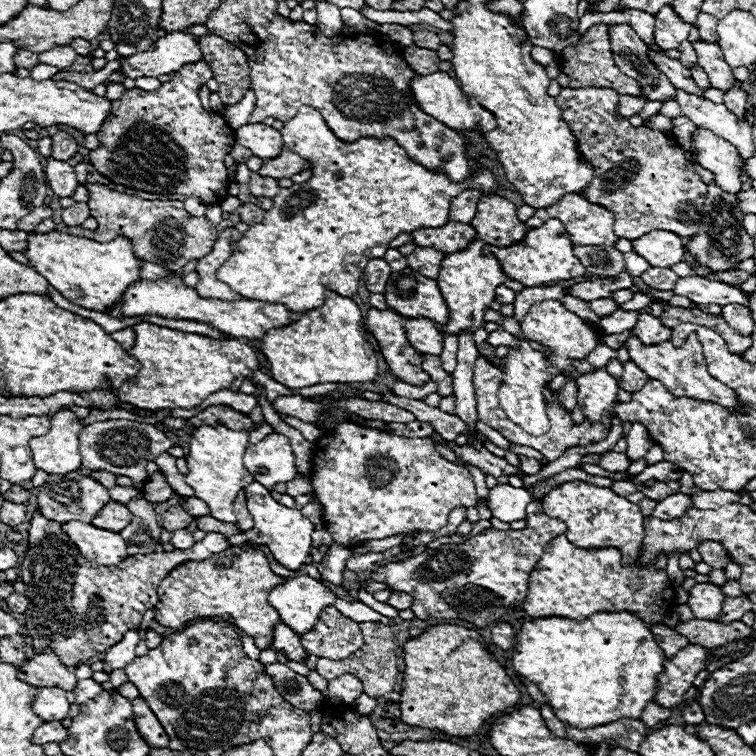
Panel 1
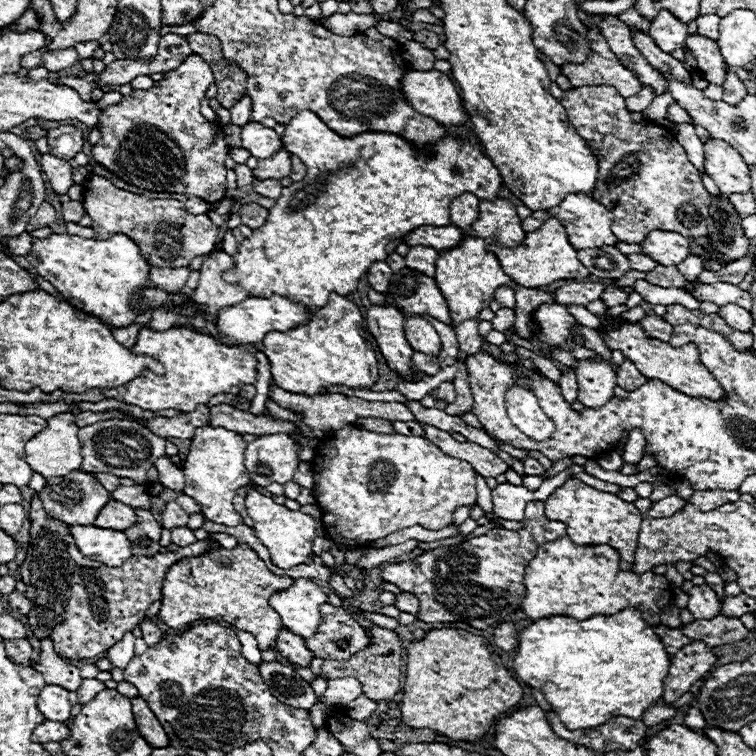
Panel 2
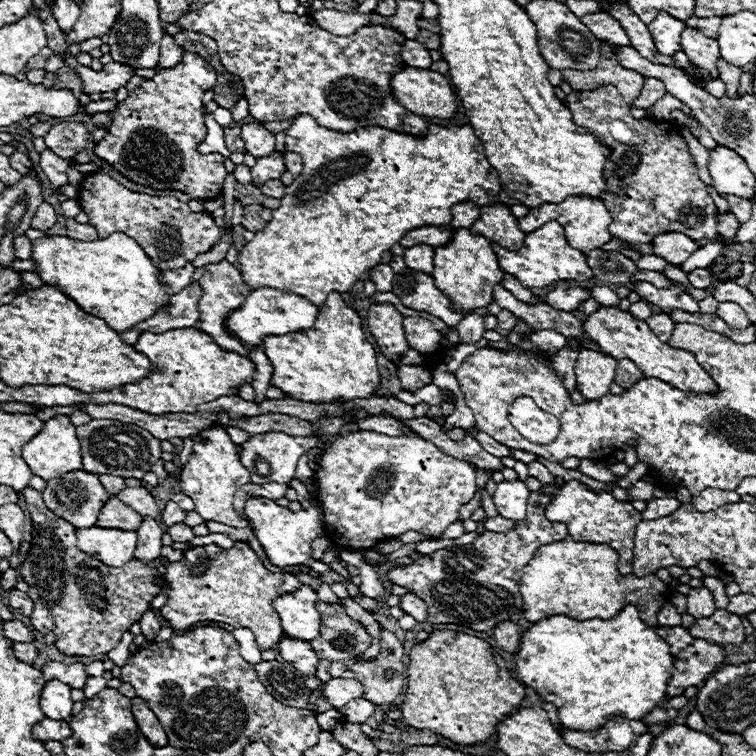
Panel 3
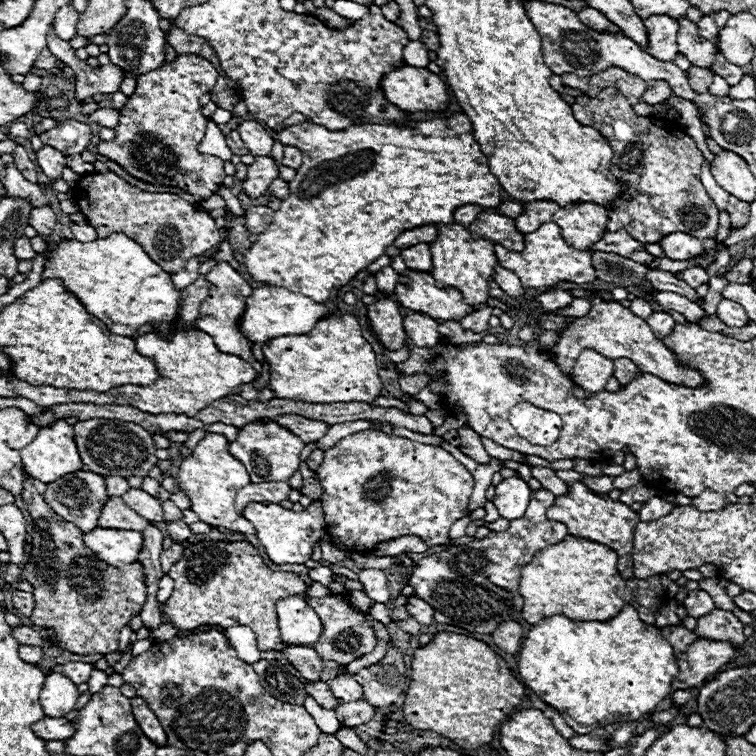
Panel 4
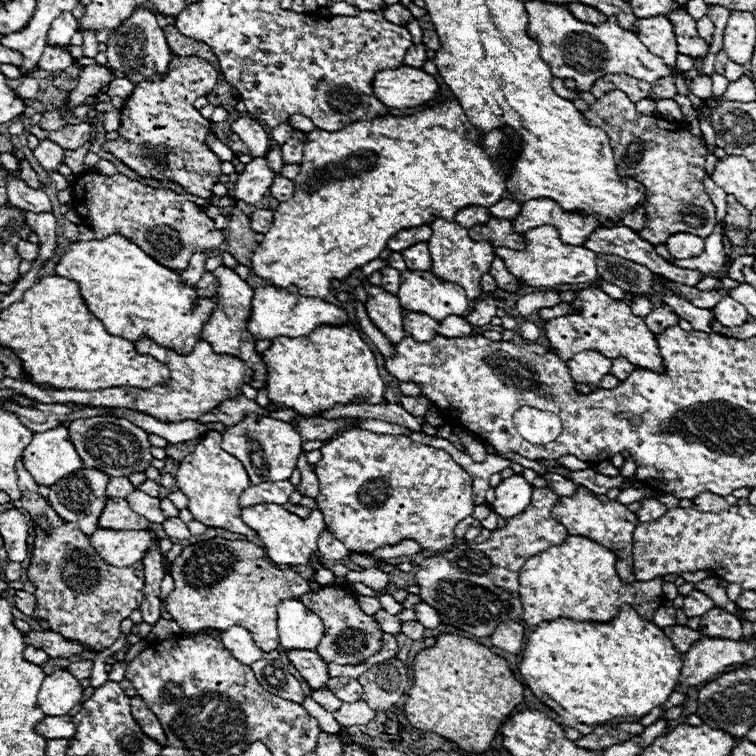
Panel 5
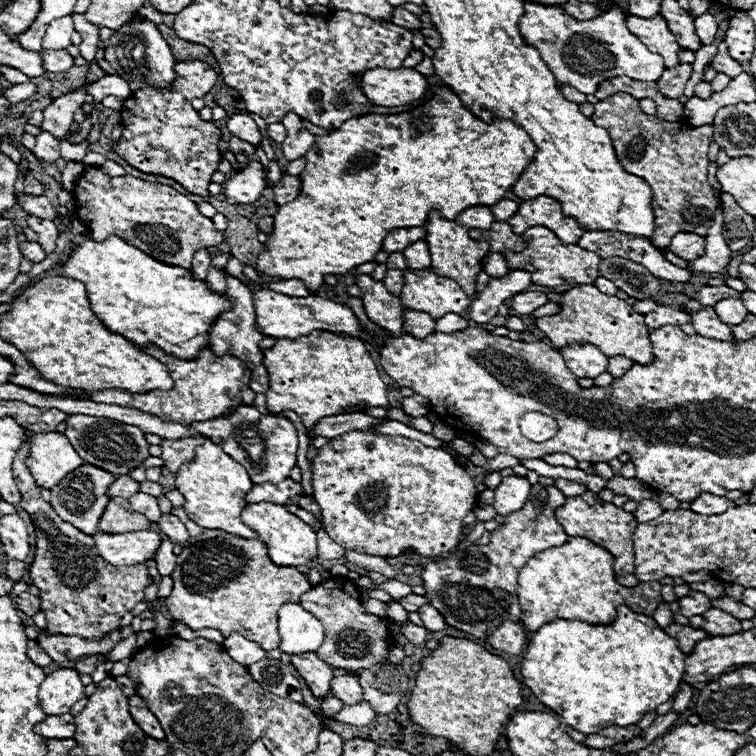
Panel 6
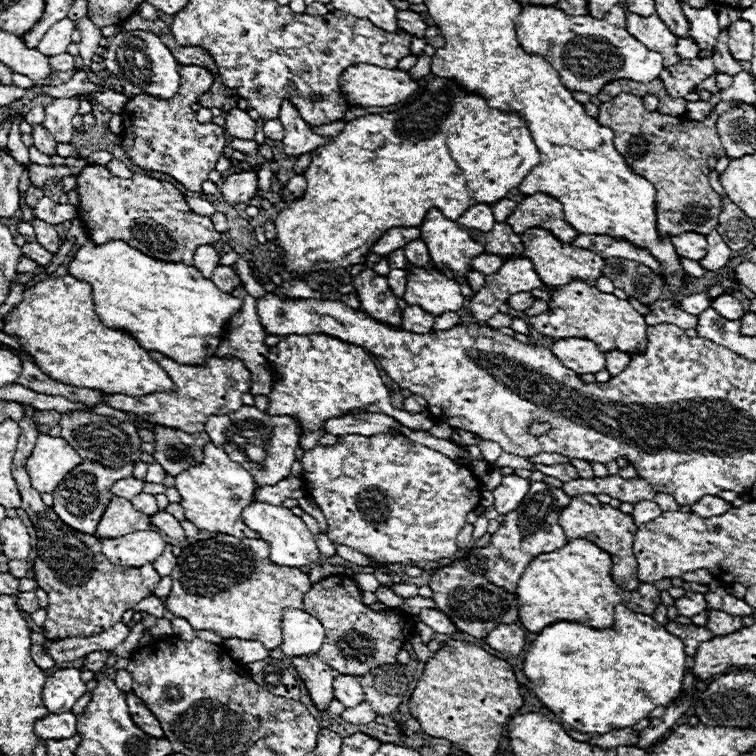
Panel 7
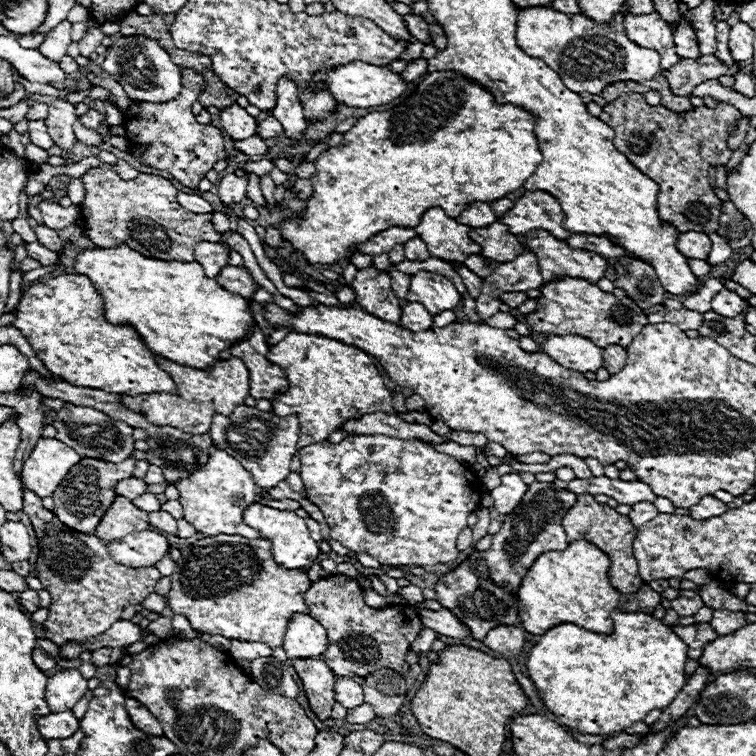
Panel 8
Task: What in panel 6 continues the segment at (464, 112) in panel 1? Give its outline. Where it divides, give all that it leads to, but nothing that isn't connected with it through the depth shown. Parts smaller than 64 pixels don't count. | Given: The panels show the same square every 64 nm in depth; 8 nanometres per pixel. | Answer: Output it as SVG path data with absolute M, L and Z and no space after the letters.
M372 68L360 76L360 90L372 104L392 108L418 100L428 90L428 80L412 68Z

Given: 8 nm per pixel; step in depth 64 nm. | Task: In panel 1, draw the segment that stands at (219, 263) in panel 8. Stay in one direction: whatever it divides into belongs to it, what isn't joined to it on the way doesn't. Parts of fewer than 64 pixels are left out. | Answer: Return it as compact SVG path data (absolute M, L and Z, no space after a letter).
M144 262L142 272L140 272L140 276L148 278L148 280L158 280L158 278L164 278L168 274L170 274L170 270L166 270L166 268L158 266L158 264L152 264L152 262Z

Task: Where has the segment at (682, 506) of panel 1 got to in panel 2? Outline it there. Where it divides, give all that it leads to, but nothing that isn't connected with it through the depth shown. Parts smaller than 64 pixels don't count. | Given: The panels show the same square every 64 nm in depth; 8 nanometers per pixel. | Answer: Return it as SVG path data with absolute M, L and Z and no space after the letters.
M668 496L664 500L658 500L658 502L652 502L650 510L648 510L648 516L650 518L666 518L666 516L672 516L676 514L686 502L678 496Z

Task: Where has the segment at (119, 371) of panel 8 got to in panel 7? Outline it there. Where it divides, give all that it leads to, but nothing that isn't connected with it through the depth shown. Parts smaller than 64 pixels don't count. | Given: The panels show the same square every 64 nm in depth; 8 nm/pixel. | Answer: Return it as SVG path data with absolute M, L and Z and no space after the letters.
M74 276L42 280L24 290L18 306L6 314L4 332L16 334L20 344L34 356L40 370L52 380L64 384L102 390L106 394L144 396L152 392L170 392L174 382L150 358L128 332L106 328L94 312L92 288Z

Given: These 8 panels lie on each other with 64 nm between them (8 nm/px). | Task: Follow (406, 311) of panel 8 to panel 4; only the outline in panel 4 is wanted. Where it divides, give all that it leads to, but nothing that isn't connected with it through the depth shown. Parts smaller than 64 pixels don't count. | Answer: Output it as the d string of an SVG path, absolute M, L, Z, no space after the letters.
M408 314L408 316L404 316L404 330L406 330L406 336L416 346L432 348L440 340L438 322L432 320L430 316L424 316L424 314Z

